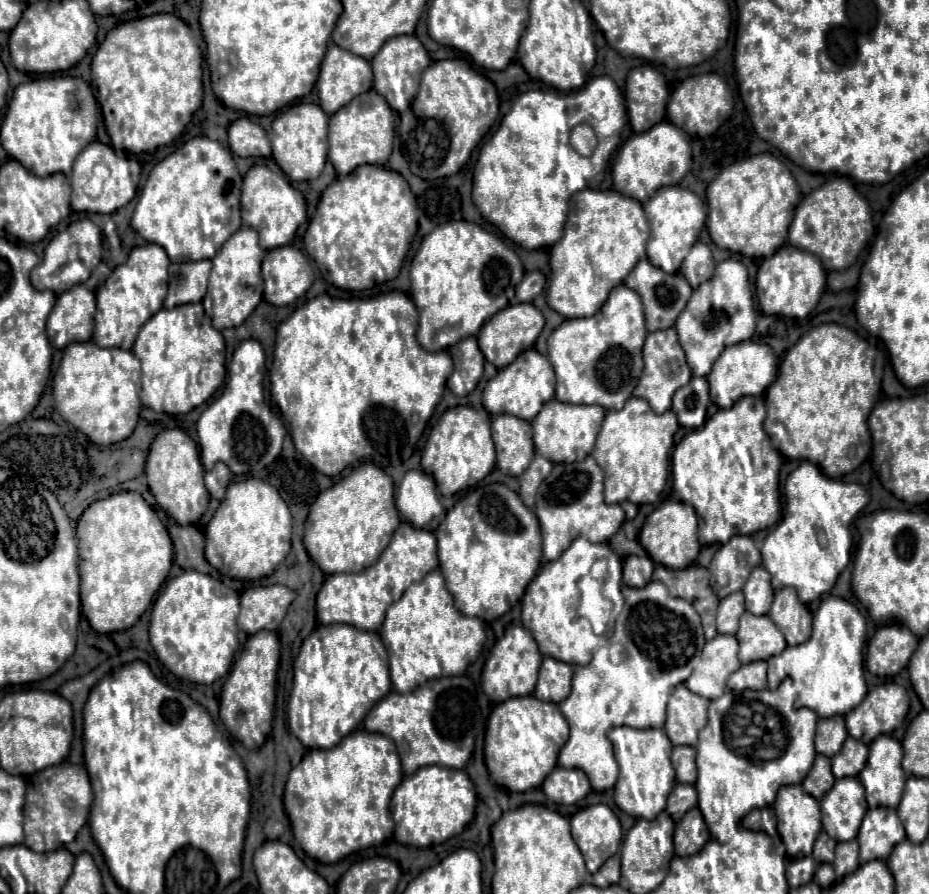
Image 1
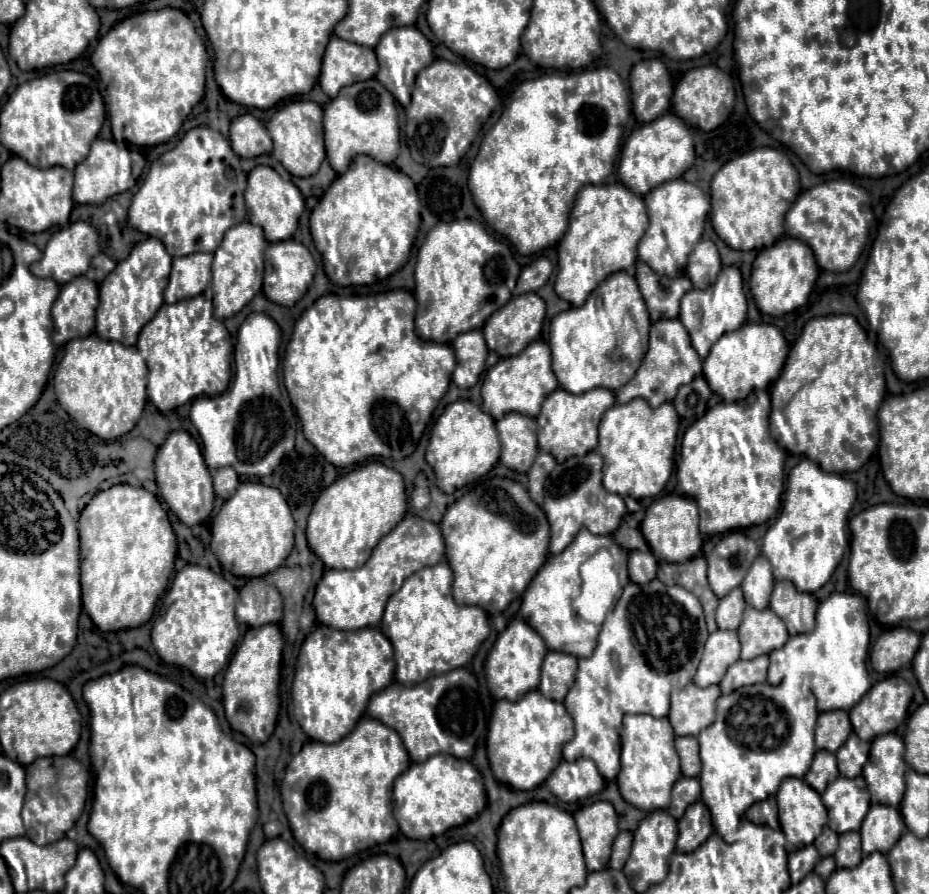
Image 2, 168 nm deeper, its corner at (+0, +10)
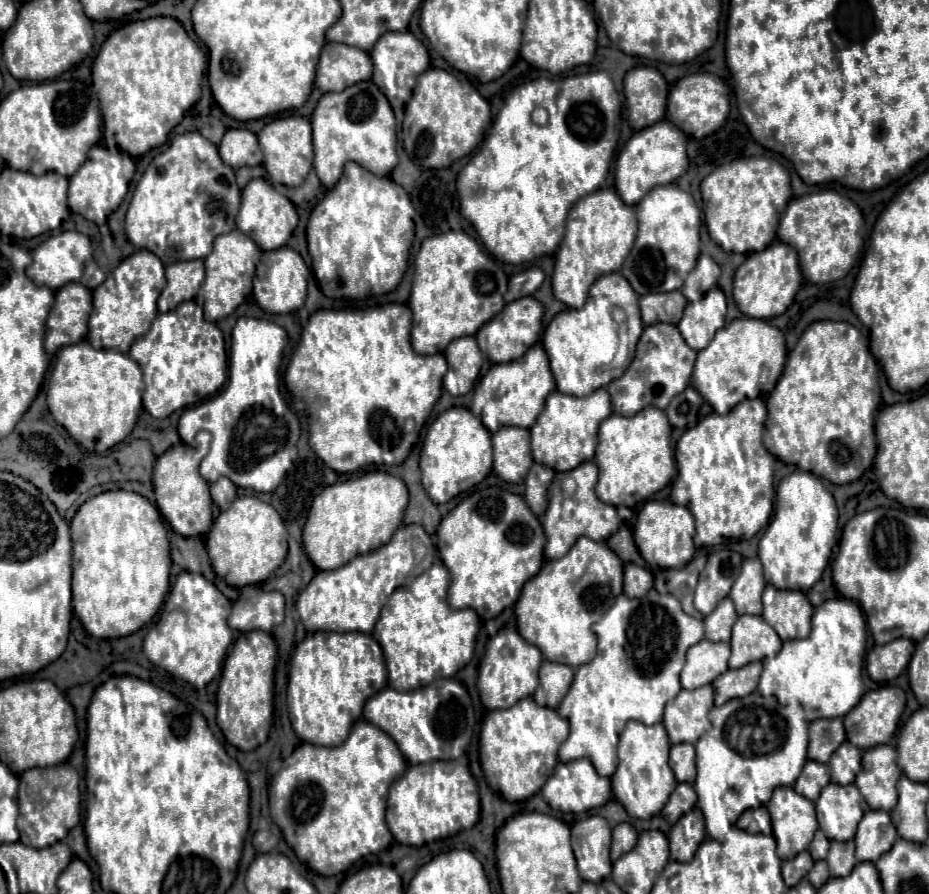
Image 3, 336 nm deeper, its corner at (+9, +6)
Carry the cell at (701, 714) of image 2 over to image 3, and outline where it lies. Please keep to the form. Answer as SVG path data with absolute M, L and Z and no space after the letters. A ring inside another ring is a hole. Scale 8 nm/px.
M700 686L696 690L680 690L680 694L666 706L664 726L672 744L690 742L696 744L712 724L708 722L708 710L714 706L712 686Z

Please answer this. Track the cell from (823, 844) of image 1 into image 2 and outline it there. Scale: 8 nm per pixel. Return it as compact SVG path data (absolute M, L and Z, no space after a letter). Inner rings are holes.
M825 826L823 828L823 832L815 838L815 846L817 846L817 850L819 850L819 854L821 856L831 856L831 854L835 854L835 850L837 850L837 834L829 828L829 826Z

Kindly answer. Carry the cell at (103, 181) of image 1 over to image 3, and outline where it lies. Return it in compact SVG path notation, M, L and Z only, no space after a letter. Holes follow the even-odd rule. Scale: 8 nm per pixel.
M95 145L88 154L88 160L82 164L82 168L70 178L70 190L68 190L70 210L96 224L106 224L106 218L120 206L120 202L128 194L135 170L134 159L126 152L116 147L112 150Z

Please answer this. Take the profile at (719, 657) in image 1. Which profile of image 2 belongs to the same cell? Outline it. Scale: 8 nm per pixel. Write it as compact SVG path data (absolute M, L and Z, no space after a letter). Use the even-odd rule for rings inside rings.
M715 630L705 642L705 652L693 682L701 688L719 684L725 670L739 660L739 638L735 630Z

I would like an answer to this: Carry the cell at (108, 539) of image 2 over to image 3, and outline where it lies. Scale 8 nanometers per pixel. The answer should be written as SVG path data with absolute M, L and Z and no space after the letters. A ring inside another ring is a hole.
M126 490L102 492L84 502L70 524L72 532L72 608L94 638L122 638L148 624L170 588L170 542L164 520L144 496Z

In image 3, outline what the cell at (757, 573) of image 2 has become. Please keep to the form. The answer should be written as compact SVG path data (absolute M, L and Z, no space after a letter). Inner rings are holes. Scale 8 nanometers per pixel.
M758 558L744 560L742 572L728 594L736 606L736 612L760 616L762 614L762 600L760 598L762 598L764 586L766 586L766 580L764 580L760 560Z

